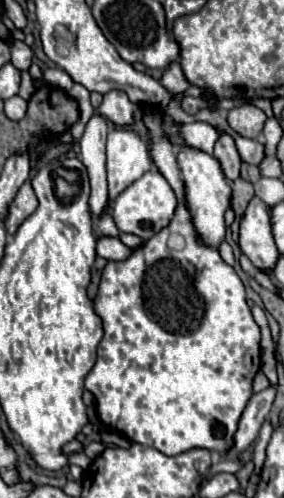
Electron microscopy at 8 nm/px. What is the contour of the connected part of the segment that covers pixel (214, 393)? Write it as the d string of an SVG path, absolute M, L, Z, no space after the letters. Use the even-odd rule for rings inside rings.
M142 106L142 122L148 130L148 142L150 142L150 156L152 162L156 166L156 170L168 180L168 184L172 186L172 190L176 192L178 198L178 208L174 218L170 220L168 226L164 226L158 234L154 234L154 238L150 238L148 242L144 242L140 248L136 248L126 260L108 260L108 264L102 270L102 278L100 278L100 286L98 286L98 294L94 298L94 310L96 314L102 318L104 322L104 338L98 344L98 358L94 368L90 370L90 374L86 376L86 390L90 390L96 398L96 410L98 416L104 424L116 428L118 432L126 434L128 440L132 442L140 442L146 446L152 446L168 456L176 456L180 452L192 450L192 448L208 448L208 450L216 450L218 454L226 456L226 452L232 448L234 444L234 432L238 426L238 420L246 408L246 402L252 396L252 378L254 374L260 370L260 328L252 318L252 312L246 304L246 292L244 292L244 284L238 278L238 274L234 272L232 266L228 266L220 254L218 248L214 246L206 246L202 244L202 240L198 238L198 232L194 230L192 224L192 214L186 206L186 196L184 196L184 182L180 176L180 168L176 162L176 146L168 140L168 136L164 134L164 112L162 110L154 110L154 108L146 108ZM170 234L180 234L184 238L184 248L176 250L172 246L168 246L168 238Z

